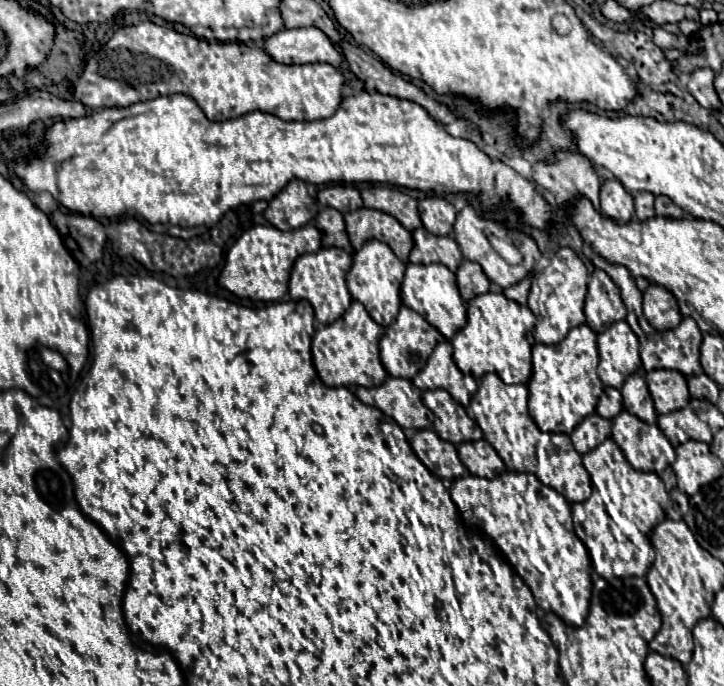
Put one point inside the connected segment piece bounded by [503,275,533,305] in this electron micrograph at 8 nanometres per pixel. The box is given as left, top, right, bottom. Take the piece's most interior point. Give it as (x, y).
(518, 292)

